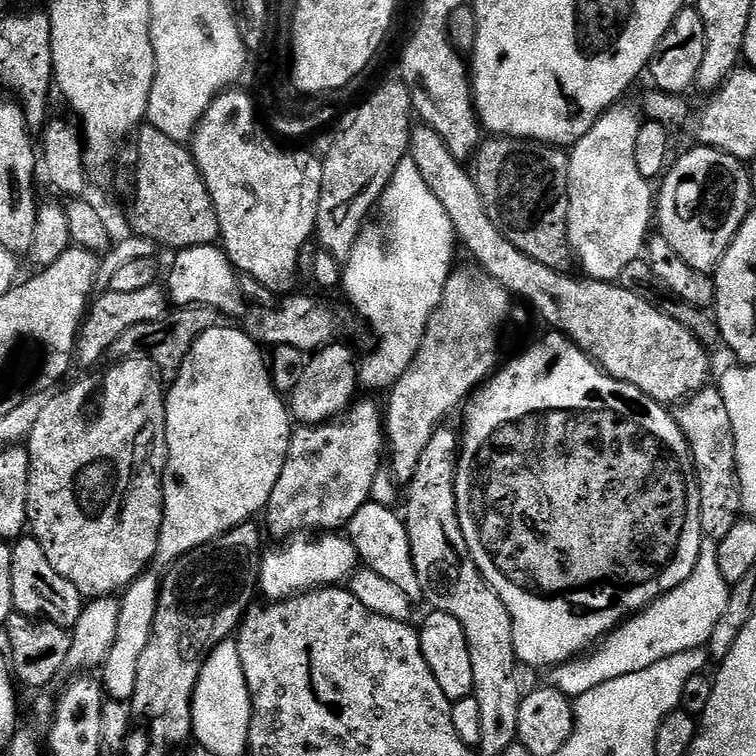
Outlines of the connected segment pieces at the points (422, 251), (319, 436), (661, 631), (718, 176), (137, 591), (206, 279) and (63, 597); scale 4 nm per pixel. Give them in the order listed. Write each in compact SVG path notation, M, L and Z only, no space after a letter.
M411 158L404 159L394 170L378 208L379 211L384 211L384 236L372 226L365 227L361 232L360 237L356 239L354 250L347 256L342 268L342 289L344 288L345 294L352 299L353 306L368 319L369 326L376 331L376 336L380 339L380 346L375 354L368 362L363 361L359 365L357 381L363 387L365 385L384 392L400 380L422 346L426 326L442 298L448 275L454 270L452 259L456 256L458 241L446 209L442 207L442 202L438 202L438 198L434 198L434 190L426 186L426 178L418 174L418 166L414 166Z
M357 399L329 423L297 427L282 474L278 474L278 482L274 482L274 494L270 494L267 531L272 531L277 541L284 542L313 530L343 529L350 518L371 501L374 478L382 470L385 452L382 408L372 400Z
M701 539L698 562L694 562L694 570L690 578L686 578L686 582L674 586L674 590L670 590L665 596L659 596L644 611L636 613L635 616L629 616L623 624L608 633L587 654L551 669L551 687L557 688L563 696L575 698L586 694L586 690L594 690L594 686L602 686L602 682L622 678L622 674L638 674L638 670L646 670L646 666L654 666L654 662L662 662L662 658L670 658L670 654L682 654L686 650L704 648L710 634L714 634L714 625L718 622L718 618L722 618L723 612L726 611L730 591L726 578L722 578L722 570L718 570L716 546L717 541Z
M695 147L680 157L677 155L659 181L654 196L654 220L658 234L670 242L682 262L712 274L753 207L752 180L744 169L745 161L735 160L716 148Z
M152 570L145 571L144 575L128 585L119 597L118 638L114 638L114 646L110 646L110 654L104 659L98 672L105 693L113 700L131 701L134 694L134 682L138 682L138 658L142 658L142 650L146 650L150 642L160 582L159 575L155 576Z
M203 244L193 248L182 248L175 253L172 269L168 272L168 292L173 305L212 308L218 314L243 317L246 312L246 297L240 289L240 276L232 267L232 260L223 247Z
M28 534L17 539L12 544L14 558L14 606L16 612L22 616L32 616L36 620L49 620L58 626L71 629L78 622L80 611L84 609L85 601L74 582L66 582L54 566L50 566L50 558L46 558L46 550Z

